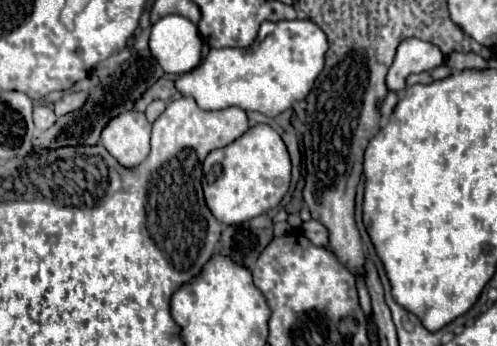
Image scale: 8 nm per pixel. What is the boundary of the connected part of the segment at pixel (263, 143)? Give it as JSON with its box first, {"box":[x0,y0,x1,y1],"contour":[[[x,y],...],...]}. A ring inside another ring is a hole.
{"box":[202,124,290,224],"contour":[[[266,124],[252,126],[232,144],[212,150],[202,164],[204,198],[222,224],[240,224],[278,206],[290,186],[290,156],[278,132]]]}

